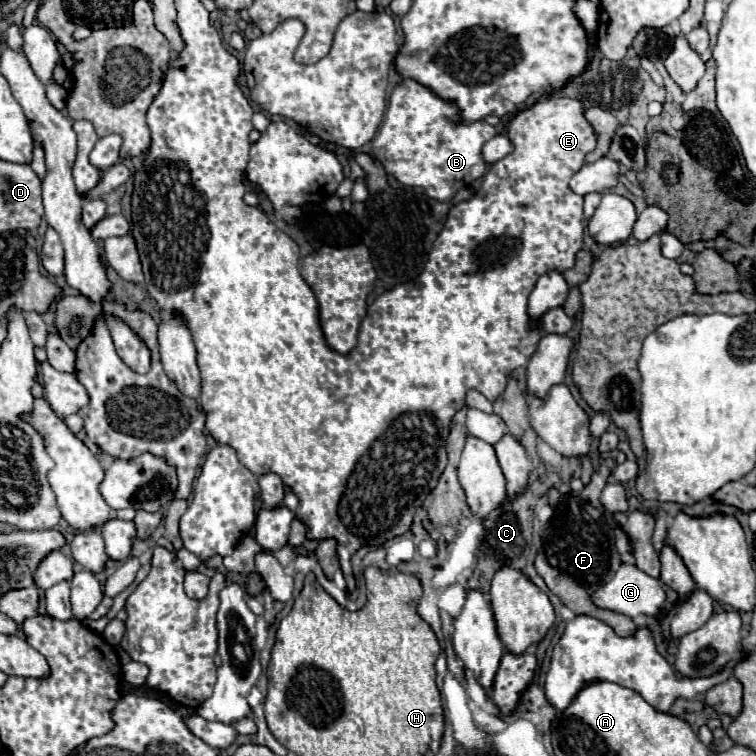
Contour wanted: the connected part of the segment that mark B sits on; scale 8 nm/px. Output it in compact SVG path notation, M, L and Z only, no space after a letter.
M405 78L391 92L385 120L371 142L371 154L401 184L419 186L435 200L451 200L459 188L469 186L487 172L481 146L495 136L497 130L485 120L465 122L455 102L439 98L413 78Z

